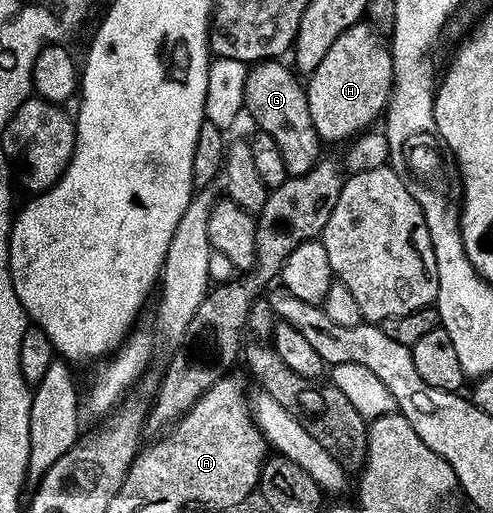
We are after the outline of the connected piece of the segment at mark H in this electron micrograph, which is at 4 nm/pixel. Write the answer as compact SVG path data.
M361 21L347 27L326 49L326 57L306 79L310 121L321 141L351 140L381 118L392 93L392 52L376 27Z

